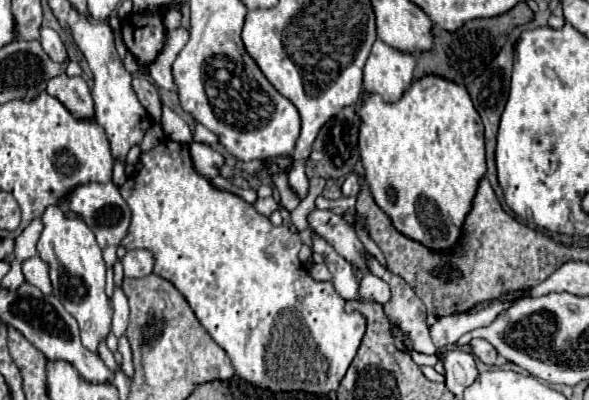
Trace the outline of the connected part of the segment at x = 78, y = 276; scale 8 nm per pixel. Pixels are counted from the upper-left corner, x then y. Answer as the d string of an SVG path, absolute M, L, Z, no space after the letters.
M48 206L44 216L44 232L38 240L38 256L50 264L50 280L54 296L76 318L80 326L82 346L98 354L98 344L112 330L112 302L106 296L106 262L98 248L94 232L82 220L70 220L60 206Z

